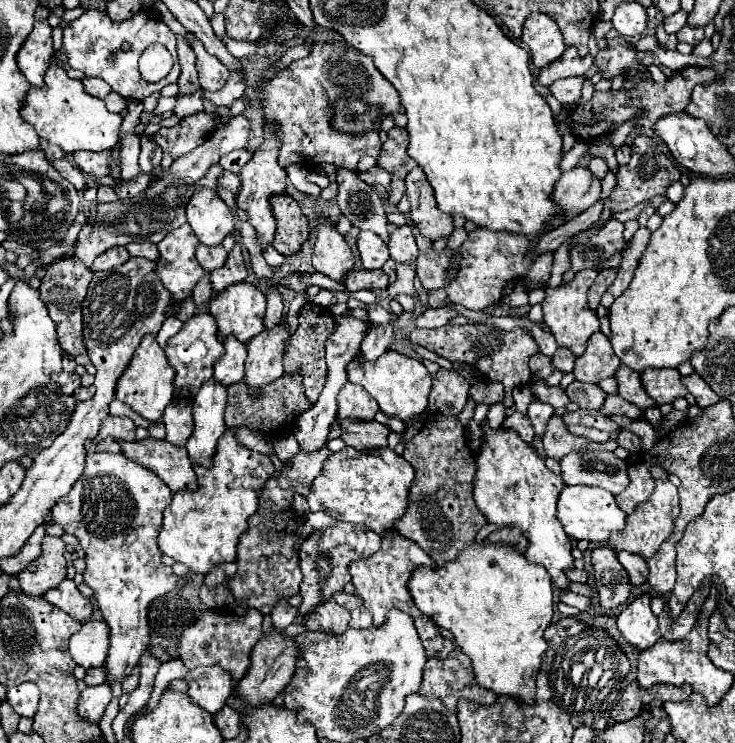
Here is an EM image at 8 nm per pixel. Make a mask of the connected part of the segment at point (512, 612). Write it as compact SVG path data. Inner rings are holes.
M470 544L462 550L458 560L446 564L444 568L418 568L410 578L408 590L422 614L430 616L430 620L434 620L440 628L454 634L458 648L472 660L474 678L482 688L498 696L516 698L528 706L532 704L536 696L536 674L540 670L542 654L548 650L544 630L550 626L554 616L552 582L550 574L542 566L528 562L524 554L514 548L504 548L500 544Z

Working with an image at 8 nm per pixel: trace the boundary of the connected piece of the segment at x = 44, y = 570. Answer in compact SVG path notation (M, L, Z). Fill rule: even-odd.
M46 536L42 540L42 556L18 574L20 590L26 592L26 596L44 596L50 588L58 586L58 582L66 578L66 570L68 564L64 558L62 538Z

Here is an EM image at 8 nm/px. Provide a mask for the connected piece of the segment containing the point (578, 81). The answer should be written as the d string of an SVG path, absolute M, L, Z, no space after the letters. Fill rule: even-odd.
M566 78L566 80L556 80L552 86L550 86L550 92L552 96L566 108L574 106L580 98L580 88L584 84L586 78Z

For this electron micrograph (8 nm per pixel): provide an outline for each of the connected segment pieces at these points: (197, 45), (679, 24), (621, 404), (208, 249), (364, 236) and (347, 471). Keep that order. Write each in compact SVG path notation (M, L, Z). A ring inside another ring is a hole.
M192 32L186 34L186 40L188 40L188 44L192 46L192 50L196 52L196 58L198 58L196 68L198 68L198 76L200 76L200 86L204 90L220 90L226 82L224 64L216 56L210 56L202 48L202 42Z
M678 10L676 14L664 18L664 30L666 30L666 34L678 34L686 26L686 16L688 16L686 12Z
M606 396L606 402L604 402L604 406L600 408L600 412L604 414L604 416L614 416L614 414L624 414L624 416L628 416L628 418L638 418L638 416L642 416L642 410L638 408L638 406L634 406L632 402L626 402L624 398L620 398L620 396Z
M200 244L198 250L196 250L196 260L206 272L222 268L222 264L226 262L226 256L228 254L222 246L204 246L204 244Z
M360 232L358 234L358 250L360 250L362 266L366 270L382 268L386 264L386 260L390 258L388 246L374 232Z
M350 446L336 452L326 460L322 474L312 482L308 496L310 510L324 510L336 520L360 524L372 528L382 538L392 536L394 520L402 518L408 504L410 484L414 480L414 468L402 456L390 448L380 448L372 452L358 452Z

